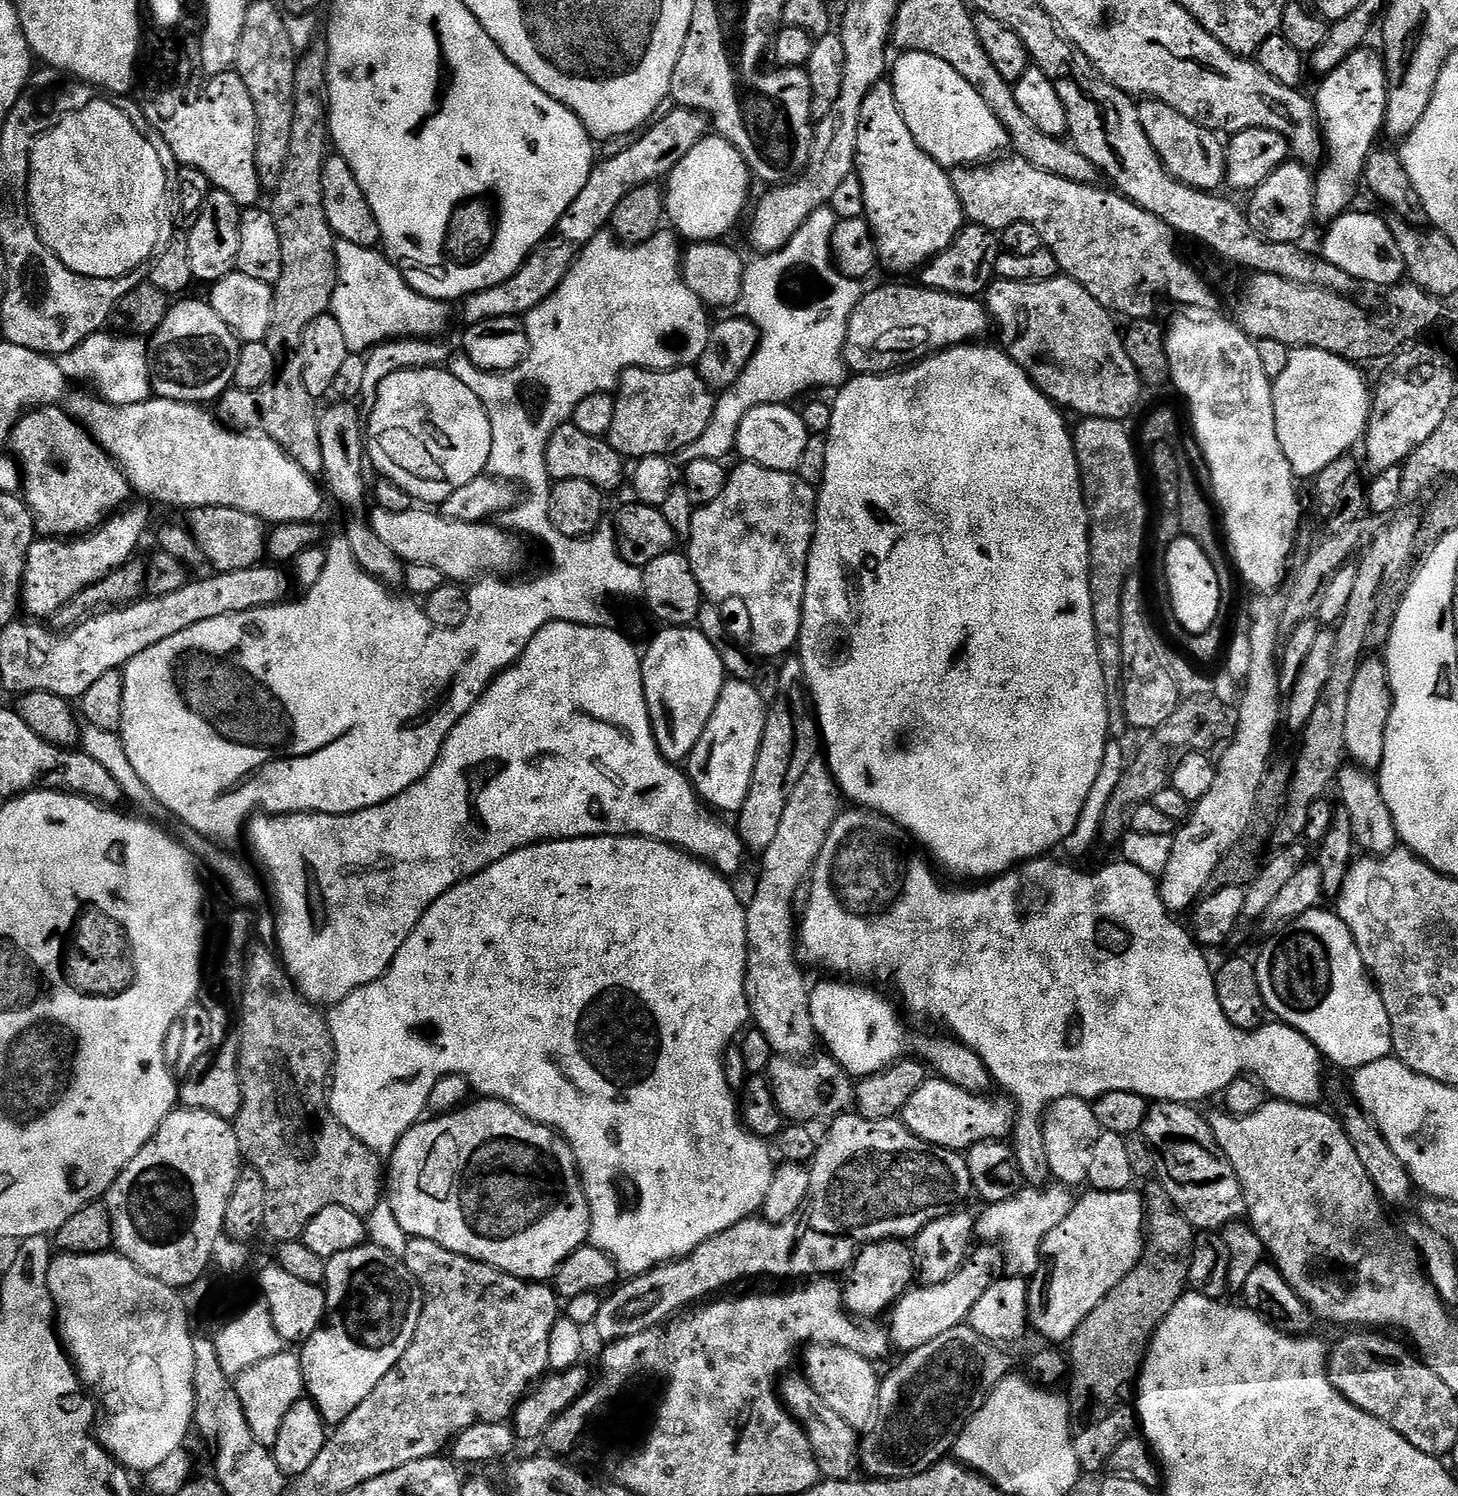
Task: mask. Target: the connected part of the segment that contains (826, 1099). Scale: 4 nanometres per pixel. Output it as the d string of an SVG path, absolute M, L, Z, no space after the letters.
M830 1054L811 1058L773 1055L767 1070L768 1084L780 1107L781 1117L811 1125L811 1120L831 1122L847 1113L854 1104L854 1080L844 1067Z

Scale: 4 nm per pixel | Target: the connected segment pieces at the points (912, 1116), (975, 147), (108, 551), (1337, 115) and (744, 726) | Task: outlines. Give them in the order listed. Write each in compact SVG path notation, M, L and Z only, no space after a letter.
M943 1078L925 1079L918 1090L906 1102L902 1110L904 1125L918 1138L930 1142L939 1148L949 1148L952 1152L967 1153L974 1144L981 1144L987 1140L1003 1141L1013 1135L1014 1108L1007 1099L991 1100L991 1095L977 1094L962 1090L962 1086L954 1086L950 1081Z
M901 51L899 55L897 60L895 57L890 68L890 83L894 90L894 98L898 98L898 110L903 121L924 153L948 170L976 166L1005 153L1002 151L1005 148L1007 150L1010 141L1004 124L998 122L994 110L986 106L982 94L978 94L978 90L974 90L974 86L970 86L970 82L966 82L966 78L962 78L962 74L954 70L954 66L950 66L950 62L942 62L942 58L934 58L934 54L921 52Z
M134 504L109 516L91 535L33 540L26 557L22 585L22 608L32 615L29 617L51 618L74 598L74 594L82 594L86 586L94 586L137 555L136 547L148 532L148 512L142 505Z
M1365 46L1350 54L1350 58L1342 61L1333 72L1327 73L1321 80L1324 81L1321 82L1316 94L1314 93L1314 103L1322 139L1326 145L1326 159L1319 169L1320 176L1318 172L1315 177L1316 216L1324 219L1324 222L1331 222L1353 207L1352 199L1356 196L1356 183L1358 185L1361 183L1368 156L1377 143L1376 135L1380 136L1385 131L1384 119L1388 100L1387 66L1384 64L1383 55L1377 49L1375 52L1371 46Z
M729 679L725 682L722 694L718 694L714 714L710 714L710 722L706 722L698 746L694 746L686 761L686 775L696 789L697 797L717 813L739 813L746 802L754 766L758 762L758 750L768 730L770 708L764 705L754 685L747 680Z

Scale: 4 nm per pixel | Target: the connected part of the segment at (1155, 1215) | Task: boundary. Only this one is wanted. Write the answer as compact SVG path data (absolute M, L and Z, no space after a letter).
M1153 1186L1149 1192L1146 1192L1146 1243L1138 1266L1134 1266L1134 1270L1126 1278L1122 1278L1122 1282L1118 1282L1118 1286L1114 1286L1114 1290L1110 1290L1110 1294L1106 1294L1106 1298L1102 1298L1102 1302L1098 1302L1098 1306L1094 1310L1090 1310L1090 1314L1086 1314L1082 1326L1078 1326L1078 1330L1072 1335L1071 1341L1067 1345L1067 1348L1069 1348L1068 1352L1066 1351L1066 1360L1070 1365L1072 1385L1069 1386L1068 1392L1066 1391L1066 1396L1070 1401L1070 1415L1072 1417L1072 1445L1078 1454L1078 1462L1081 1469L1085 1473L1100 1471L1103 1473L1108 1467L1108 1460L1114 1454L1114 1450L1118 1450L1118 1446L1122 1446L1124 1439L1137 1427L1138 1417L1134 1403L1134 1389L1140 1378L1140 1369L1145 1356L1148 1355L1148 1348L1152 1344L1152 1337L1160 1329L1160 1323L1168 1317L1170 1310L1174 1310L1174 1306L1186 1295L1186 1289L1189 1287L1188 1271L1192 1269L1193 1247L1194 1229L1192 1225L1188 1224L1186 1218L1173 1209L1172 1199L1165 1194L1164 1189L1159 1186Z

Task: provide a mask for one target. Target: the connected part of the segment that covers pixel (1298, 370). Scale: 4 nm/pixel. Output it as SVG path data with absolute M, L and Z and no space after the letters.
M1316 347L1294 348L1289 351L1284 372L1273 379L1272 401L1278 444L1286 455L1286 460L1290 462L1295 477L1309 480L1317 477L1326 466L1349 455L1354 450L1352 448L1365 439L1371 418L1372 388L1361 371L1363 369L1351 360Z

